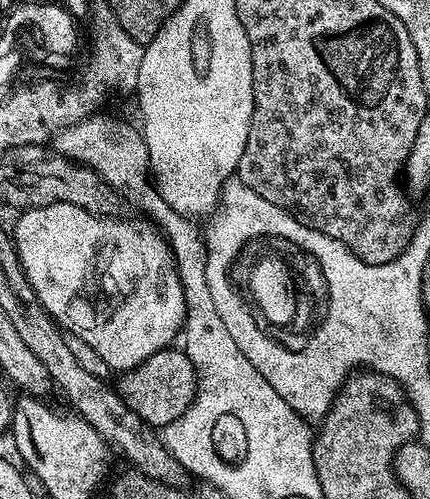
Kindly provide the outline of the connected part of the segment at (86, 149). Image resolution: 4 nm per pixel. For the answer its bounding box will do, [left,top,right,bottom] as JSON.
[58,115,161,217]

